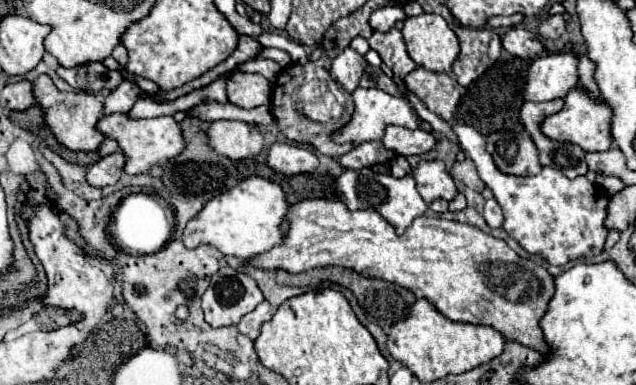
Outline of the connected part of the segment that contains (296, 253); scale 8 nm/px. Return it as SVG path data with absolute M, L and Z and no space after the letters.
M305 199L291 205L289 225L291 227L287 239L281 245L249 259L249 263L261 269L285 269L289 273L303 273L325 265L349 267L361 273L363 277L379 277L397 283L413 291L417 299L425 297L451 321L489 325L497 329L507 341L517 341L543 355L551 353L551 347L545 343L539 321L543 319L549 307L549 299L553 299L555 277L539 263L519 257L505 241L483 233L479 227L459 221L447 221L441 217L421 215L411 223L411 227L403 235L397 235L395 227L385 221L377 211L349 211L343 201L329 199Z

